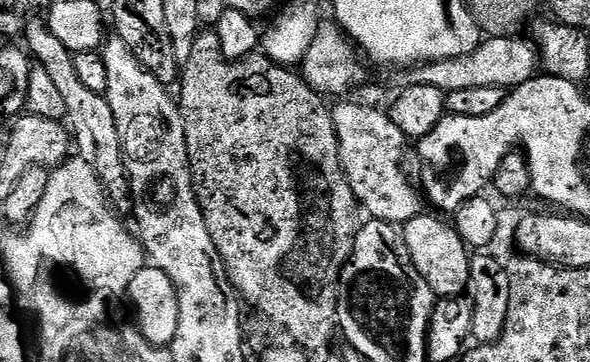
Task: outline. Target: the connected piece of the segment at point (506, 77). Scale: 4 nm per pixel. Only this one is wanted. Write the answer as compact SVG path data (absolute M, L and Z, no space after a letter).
M487 37L476 42L473 53L461 53L461 57L437 59L433 63L416 66L410 72L412 75L409 79L411 83L433 85L445 93L457 89L497 89L498 87L510 89L525 85L525 81L536 78L540 67L539 52L534 42L527 40L526 43L523 37L509 39Z

